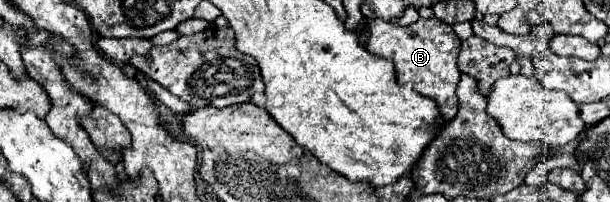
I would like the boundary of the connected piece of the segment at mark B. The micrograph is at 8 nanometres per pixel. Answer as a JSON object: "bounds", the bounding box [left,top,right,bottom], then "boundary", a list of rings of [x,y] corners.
{"bounds":[361,18,461,120],"boundary":[[[419,18],[415,24],[409,26],[399,26],[383,20],[363,20],[361,26],[369,32],[365,42],[367,50],[385,58],[393,58],[397,80],[401,84],[411,84],[421,96],[433,98],[439,106],[443,120],[451,120],[457,114],[455,88],[461,76],[457,68],[460,40],[452,26],[437,18]]]}

